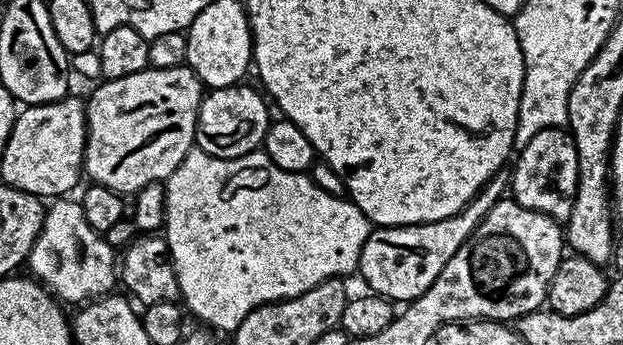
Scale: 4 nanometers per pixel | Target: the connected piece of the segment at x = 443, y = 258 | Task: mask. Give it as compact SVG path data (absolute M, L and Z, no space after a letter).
M507 176L491 177L462 212L441 221L431 221L425 225L373 228L362 247L359 276L364 276L364 281L372 288L369 290L373 294L387 297L393 303L407 303L415 297L421 297L432 286L434 279L438 279L442 267L450 263L454 251L458 251L458 247L466 243L466 239L479 227L484 216L505 196L509 185Z

